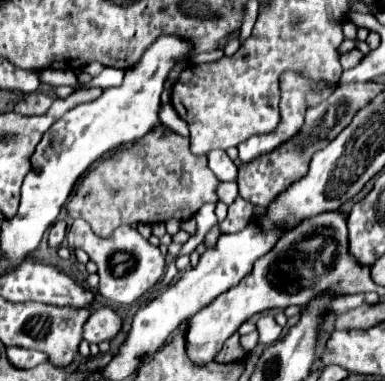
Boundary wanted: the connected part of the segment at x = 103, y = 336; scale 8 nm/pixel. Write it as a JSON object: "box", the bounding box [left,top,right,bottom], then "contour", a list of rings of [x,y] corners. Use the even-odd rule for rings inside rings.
{"box":[83,307,121,343],"contour":[[[101,307],[101,309],[93,311],[91,317],[87,319],[87,323],[83,327],[83,339],[87,343],[111,341],[119,333],[119,329],[121,329],[119,315],[109,307]]]}

